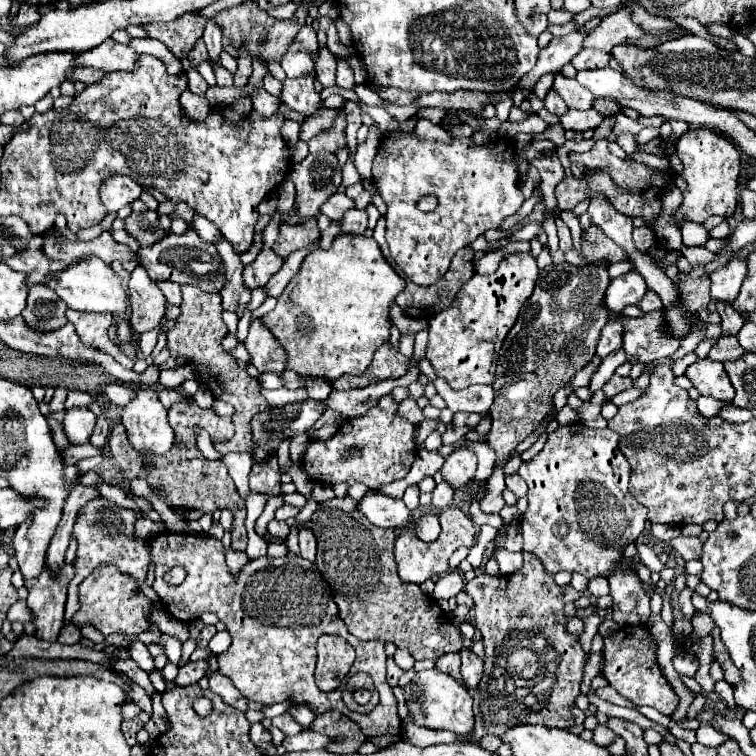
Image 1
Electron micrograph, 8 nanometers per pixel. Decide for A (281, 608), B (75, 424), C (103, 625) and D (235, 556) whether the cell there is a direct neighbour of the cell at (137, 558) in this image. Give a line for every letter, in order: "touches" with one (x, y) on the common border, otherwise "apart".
A: touches (150, 551)
B: apart
C: touches (120, 570)
D: apart

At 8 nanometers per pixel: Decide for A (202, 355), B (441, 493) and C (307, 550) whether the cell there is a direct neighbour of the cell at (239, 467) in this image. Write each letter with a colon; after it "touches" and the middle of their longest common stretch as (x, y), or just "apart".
A: touches (237, 452)
B: apart
C: apart

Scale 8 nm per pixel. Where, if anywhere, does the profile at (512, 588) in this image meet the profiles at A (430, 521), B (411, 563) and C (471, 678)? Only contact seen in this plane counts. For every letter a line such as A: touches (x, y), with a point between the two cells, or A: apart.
A: apart
B: apart
C: touches (481, 676)

